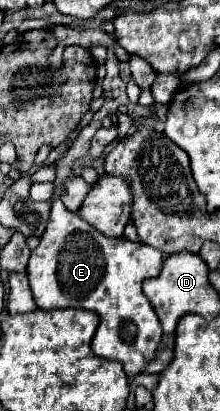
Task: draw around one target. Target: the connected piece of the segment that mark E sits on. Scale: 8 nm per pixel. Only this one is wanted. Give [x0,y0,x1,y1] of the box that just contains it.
[26,198,162,376]

